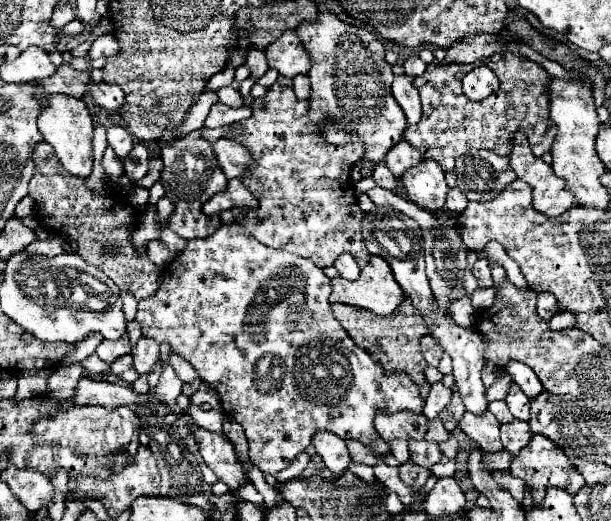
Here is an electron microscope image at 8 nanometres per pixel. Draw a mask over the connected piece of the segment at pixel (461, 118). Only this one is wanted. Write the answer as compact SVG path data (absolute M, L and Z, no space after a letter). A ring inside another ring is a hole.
M502 53L486 59L486 65L498 75L500 89L498 95L490 95L484 101L468 101L462 93L462 77L476 67L476 63L430 63L424 75L414 79L420 91L422 105L430 105L428 115L424 113L420 123L410 125L404 131L404 139L420 149L424 159L436 161L442 171L454 171L454 163L460 155L472 149L490 149L500 155L508 155L512 149L512 135L522 131L536 157L546 153L554 139L556 127L550 123L550 81L552 77L538 63L516 57L512 53Z

